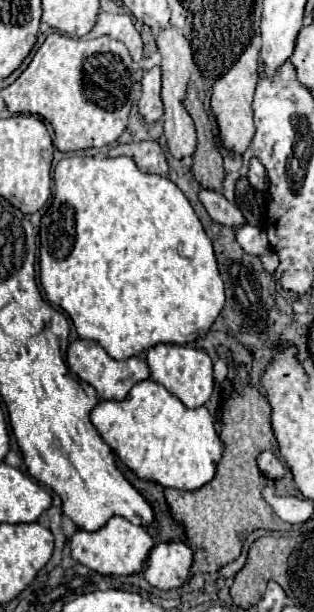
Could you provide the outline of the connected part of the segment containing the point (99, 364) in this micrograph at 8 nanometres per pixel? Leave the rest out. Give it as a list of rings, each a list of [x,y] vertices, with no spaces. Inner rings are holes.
[[[75,340],[67,348],[67,366],[71,372],[75,372],[81,380],[89,382],[101,400],[105,398],[125,398],[125,394],[141,380],[149,378],[149,366],[137,356],[131,356],[127,360],[115,360],[111,358],[97,342],[93,340]]]

